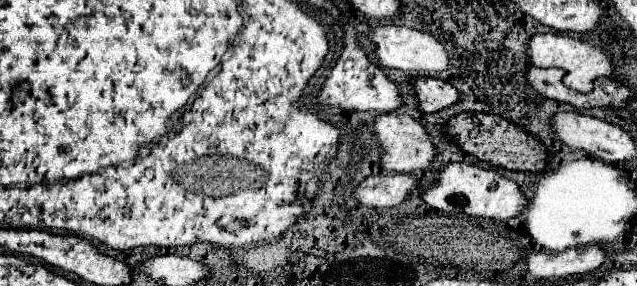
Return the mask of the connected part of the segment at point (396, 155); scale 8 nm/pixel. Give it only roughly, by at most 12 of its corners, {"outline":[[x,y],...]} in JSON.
{"outline":[[379,114],[383,172],[427,170],[437,150],[411,116]]}

